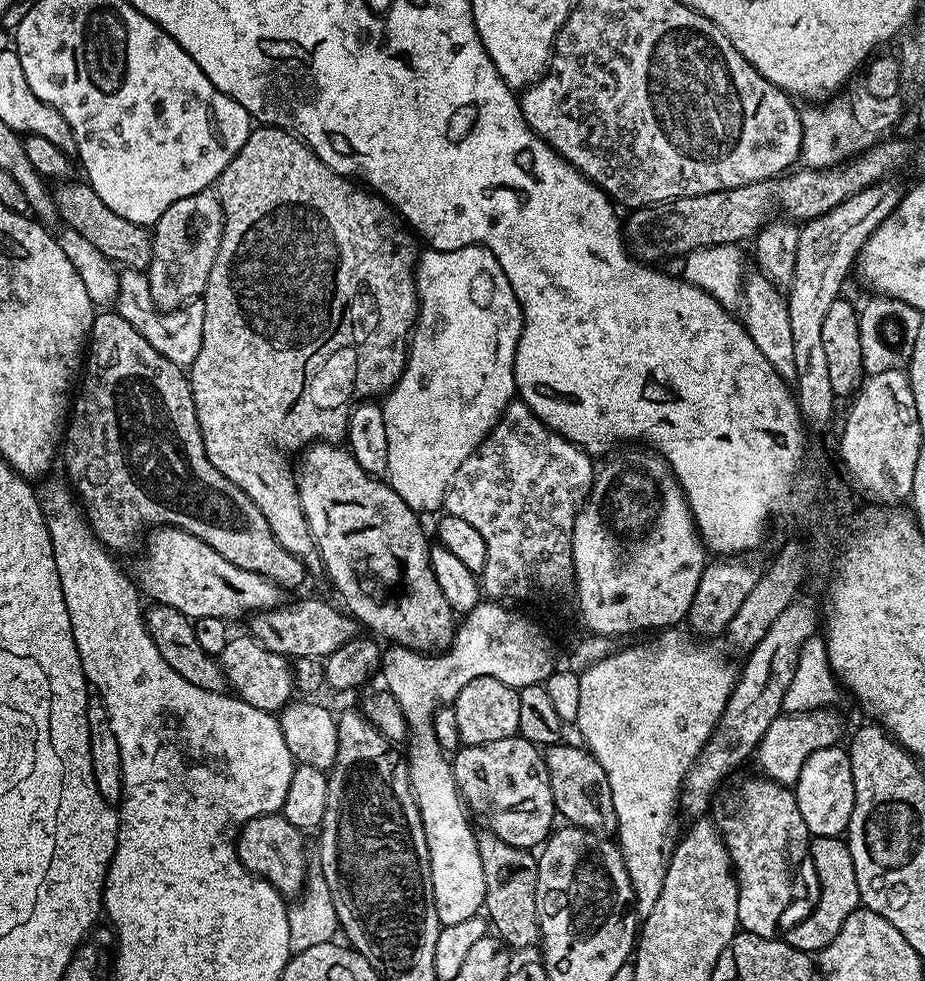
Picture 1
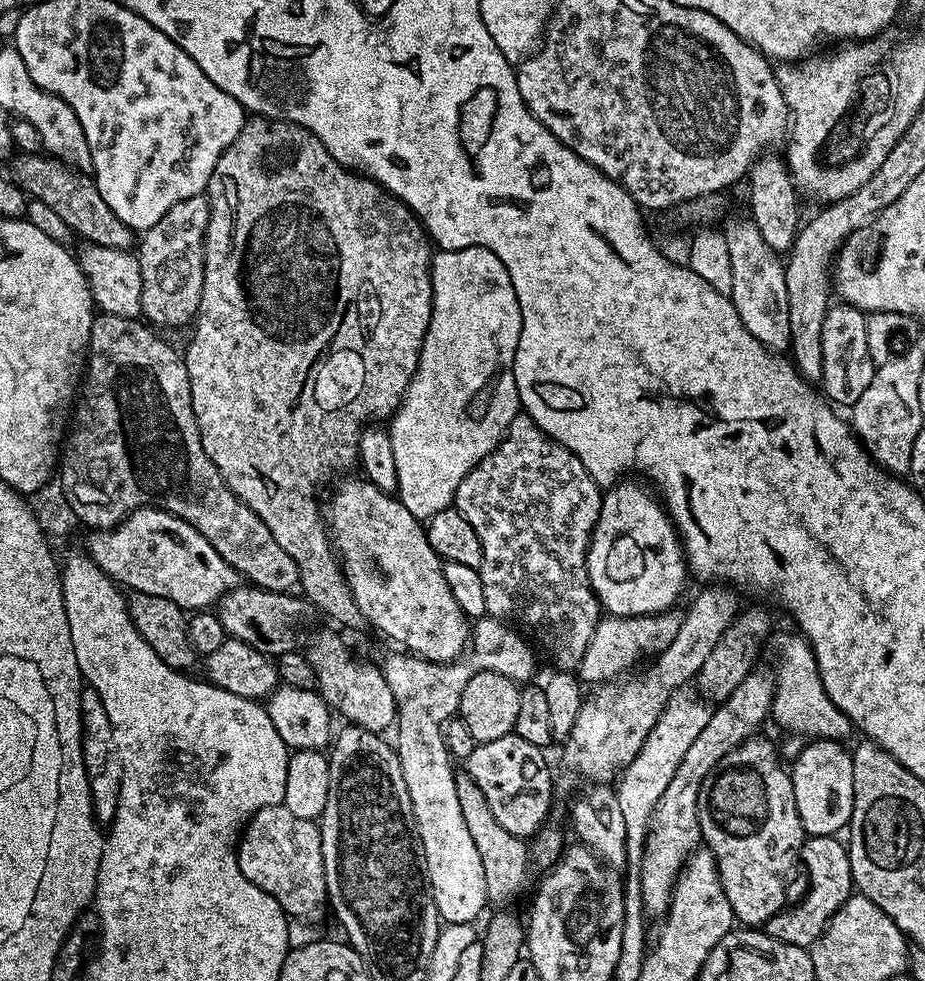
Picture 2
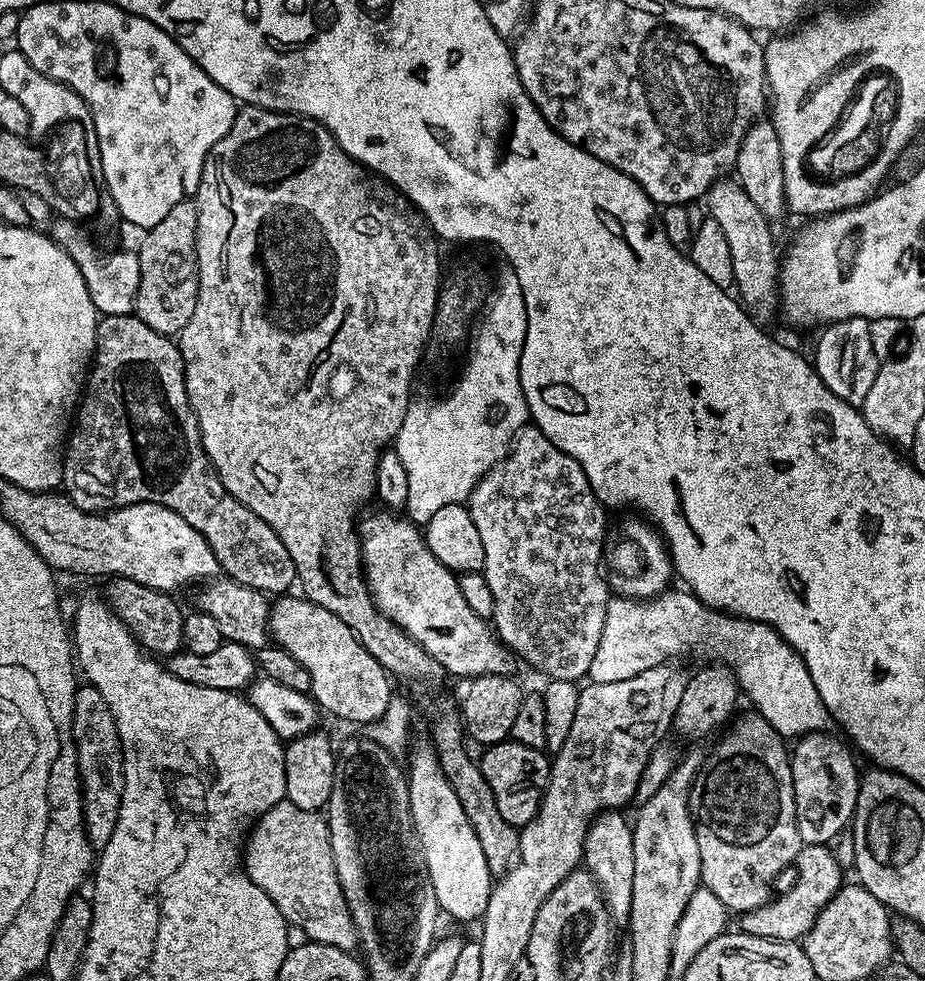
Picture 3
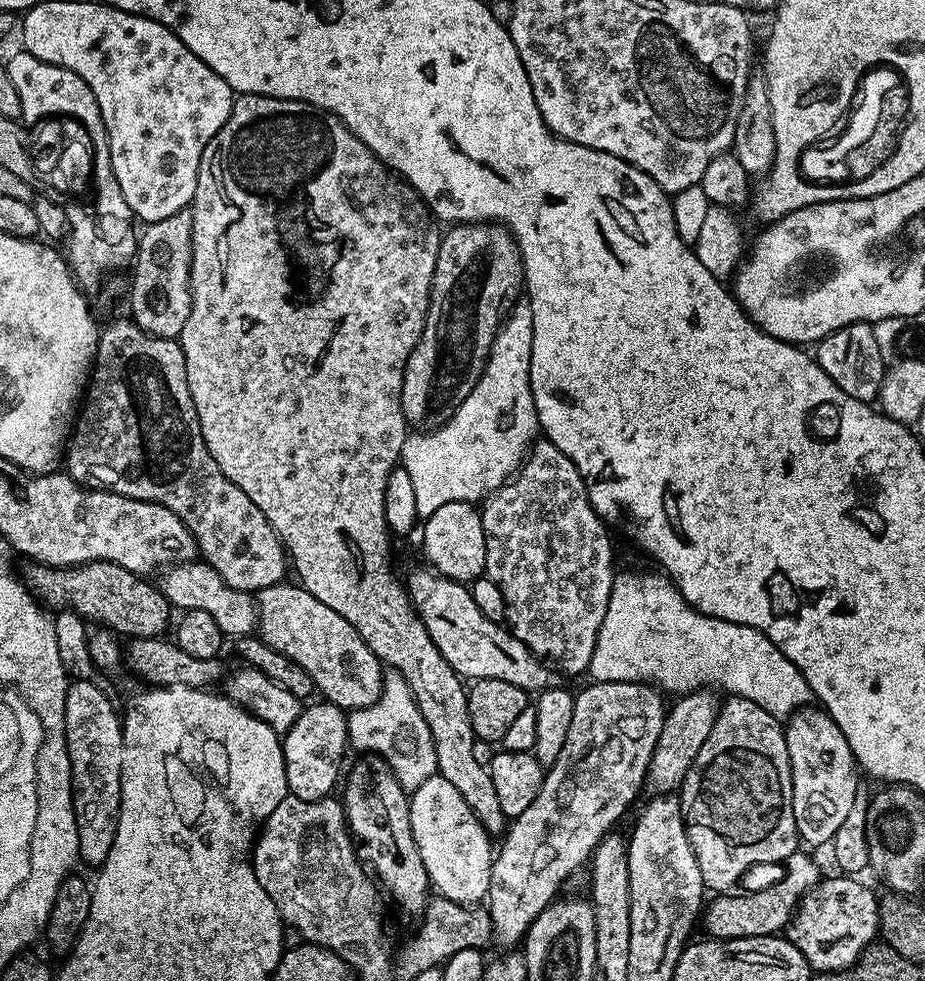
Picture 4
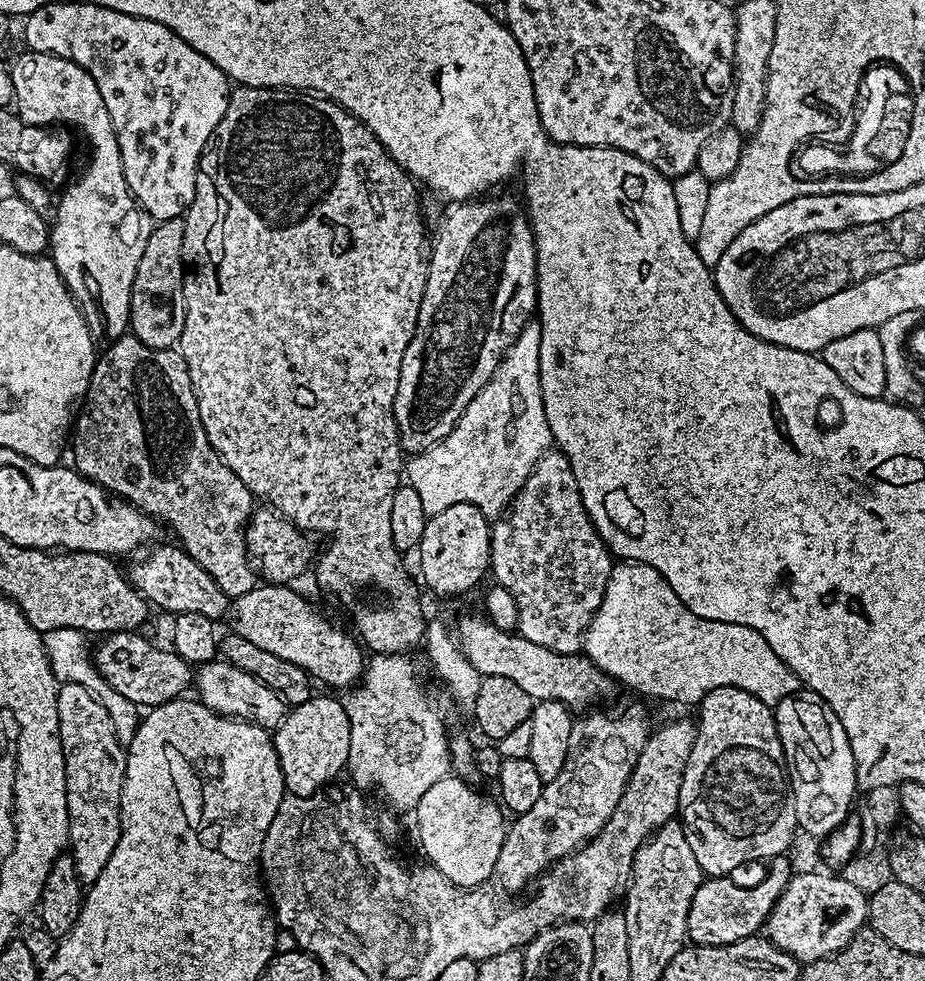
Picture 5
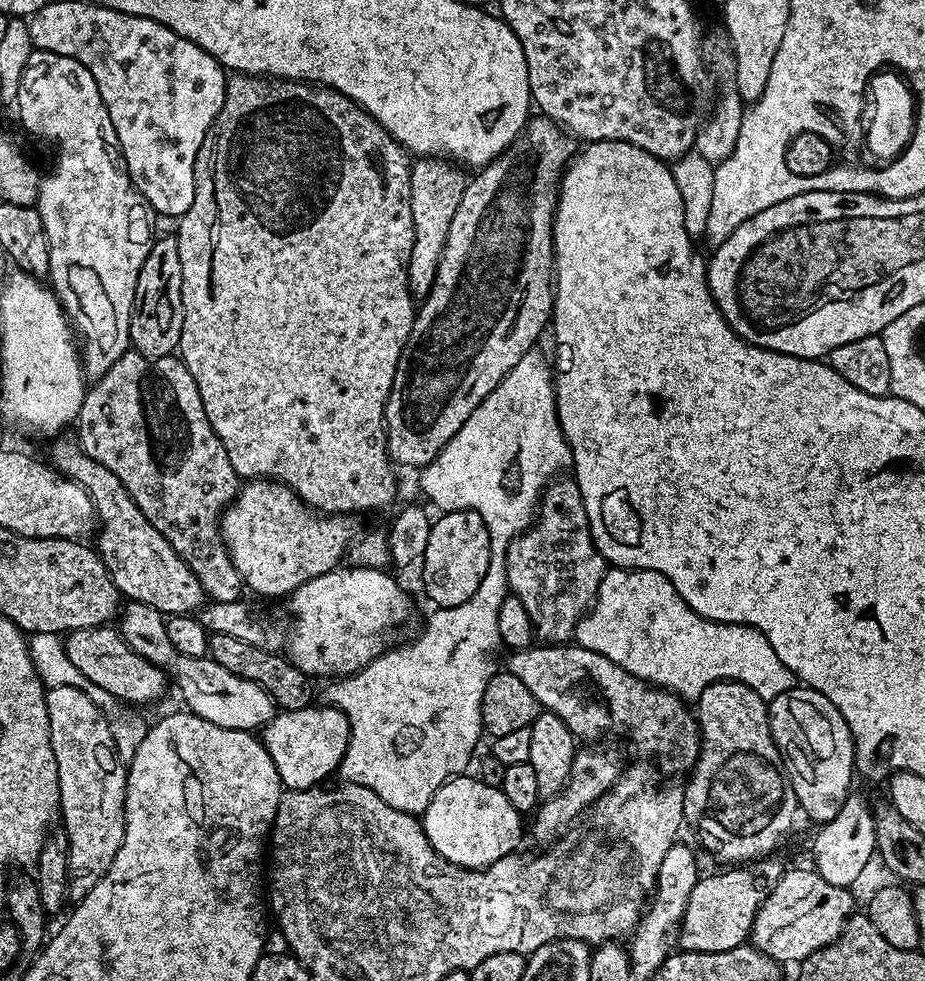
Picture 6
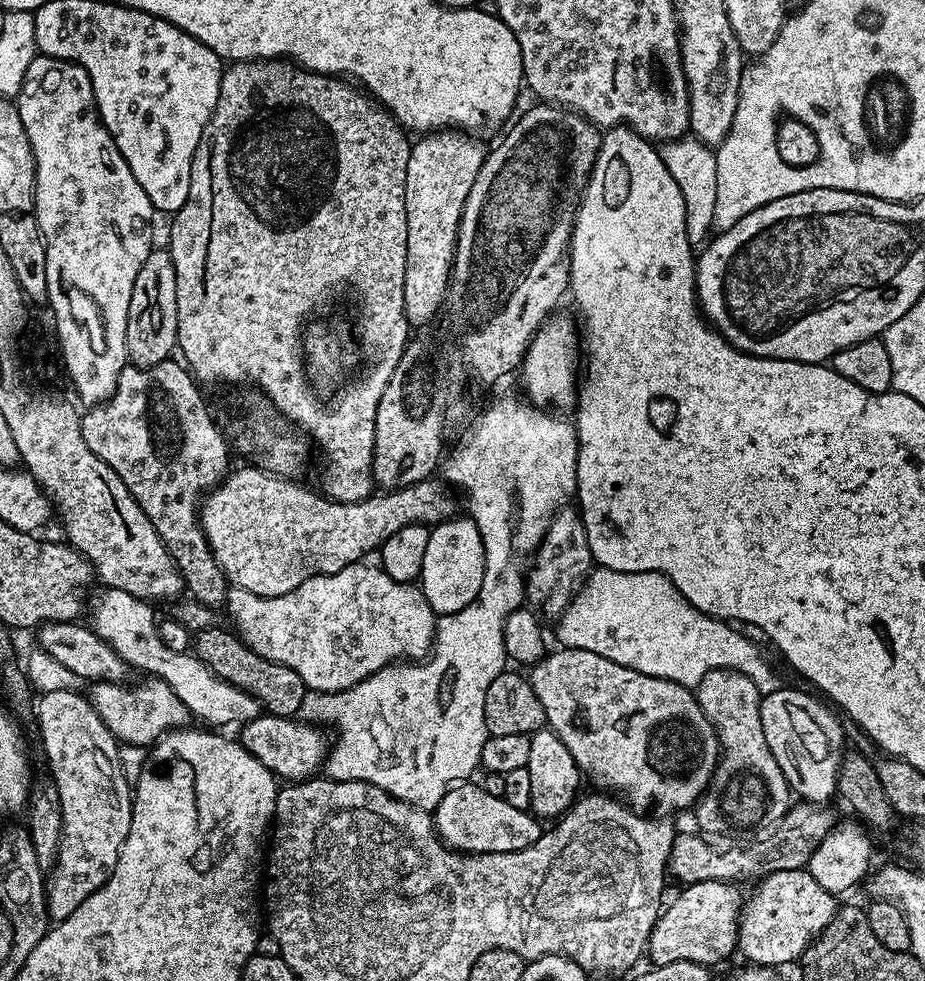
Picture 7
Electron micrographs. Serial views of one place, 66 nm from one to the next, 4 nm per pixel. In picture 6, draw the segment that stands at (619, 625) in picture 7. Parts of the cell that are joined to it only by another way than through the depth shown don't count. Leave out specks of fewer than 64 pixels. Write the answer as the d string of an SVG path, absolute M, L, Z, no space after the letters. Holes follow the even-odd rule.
M609 567L592 607L576 624L574 640L581 648L610 658L639 680L674 692L685 702L695 702L706 686L719 680L742 682L766 702L798 684L759 630L706 619L685 602L668 579L649 568Z

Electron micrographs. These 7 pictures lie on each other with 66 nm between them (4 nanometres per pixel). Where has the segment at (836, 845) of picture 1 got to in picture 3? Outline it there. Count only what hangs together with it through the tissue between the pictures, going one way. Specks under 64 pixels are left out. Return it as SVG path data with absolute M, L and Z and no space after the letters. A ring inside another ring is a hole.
M804 844L799 854L796 855L794 868L800 871L800 877L781 894L780 897L769 899L767 904L758 906L754 910L743 913L739 917L739 931L746 934L754 934L758 938L770 938L771 940L786 940L789 942L803 941L805 934L814 926L818 914L834 898L836 891L842 887L840 880L840 864L836 861L836 856L832 853L833 849L827 844Z

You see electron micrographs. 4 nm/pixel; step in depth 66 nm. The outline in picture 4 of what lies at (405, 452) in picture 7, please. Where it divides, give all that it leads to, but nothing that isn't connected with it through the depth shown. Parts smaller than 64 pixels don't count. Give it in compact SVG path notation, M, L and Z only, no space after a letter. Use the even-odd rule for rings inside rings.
M495 222L458 224L449 227L447 231L443 233L438 262L434 266L434 282L422 338L418 338L418 346L414 346L402 378L400 409L412 430L440 428L448 423L458 406L462 406L484 373L488 355L492 352L492 343L496 341L513 304L521 299L524 287L524 263L520 257L520 248L505 225Z

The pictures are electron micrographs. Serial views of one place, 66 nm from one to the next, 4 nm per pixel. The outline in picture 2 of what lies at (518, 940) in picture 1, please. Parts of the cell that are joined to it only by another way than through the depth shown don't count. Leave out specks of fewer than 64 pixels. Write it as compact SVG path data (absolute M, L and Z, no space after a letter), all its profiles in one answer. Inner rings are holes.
M467 771L455 773L456 789L458 790L458 806L462 810L462 818L466 822L466 830L470 830L470 839L474 842L478 854L482 857L482 874L486 874L486 894L488 904L508 906L511 900L516 900L524 892L528 884L528 860L530 864L530 848L525 837L510 834L510 830L503 828L494 818L490 810L490 802L486 802L486 794L474 782L474 778Z

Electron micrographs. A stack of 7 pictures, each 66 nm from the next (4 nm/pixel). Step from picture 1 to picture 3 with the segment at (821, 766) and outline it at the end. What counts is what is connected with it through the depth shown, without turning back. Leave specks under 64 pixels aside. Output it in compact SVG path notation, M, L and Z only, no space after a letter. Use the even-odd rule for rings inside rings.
M809 732L795 741L790 752L794 802L796 803L796 829L804 844L833 843L840 831L849 827L856 810L856 799L861 777L856 776L856 764L852 756L824 732Z

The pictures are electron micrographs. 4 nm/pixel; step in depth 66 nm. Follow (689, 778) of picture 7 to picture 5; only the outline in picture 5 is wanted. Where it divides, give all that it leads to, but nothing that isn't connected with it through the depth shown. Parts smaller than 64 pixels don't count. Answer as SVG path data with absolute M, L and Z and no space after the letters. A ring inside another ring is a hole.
M483 615L462 617L460 625L454 628L454 636L460 651L470 666L480 672L481 677L510 678L510 682L522 686L522 690L526 690L533 701L553 700L573 710L588 710L599 705L596 703L603 696L610 695L614 687L612 677L606 675L587 656L571 656L546 650L546 646L538 646L518 634L498 630Z

